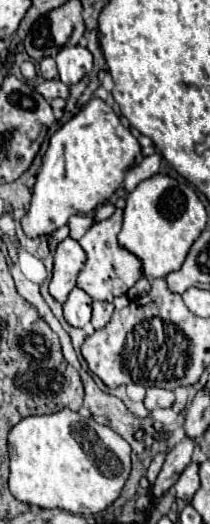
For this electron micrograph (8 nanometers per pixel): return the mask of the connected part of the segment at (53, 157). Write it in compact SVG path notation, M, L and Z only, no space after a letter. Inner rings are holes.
M90 99L86 107L80 109L78 115L74 115L60 131L56 131L50 139L48 151L42 161L42 169L36 177L36 185L32 189L32 205L26 217L22 219L22 229L28 237L38 237L38 235L50 235L62 225L68 223L72 215L88 215L94 213L94 209L108 201L110 195L120 187L124 181L124 175L128 169L136 163L136 155L140 153L140 143L138 139L126 129L116 115L116 111L106 105L102 99Z

